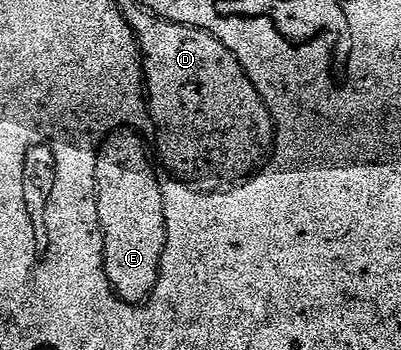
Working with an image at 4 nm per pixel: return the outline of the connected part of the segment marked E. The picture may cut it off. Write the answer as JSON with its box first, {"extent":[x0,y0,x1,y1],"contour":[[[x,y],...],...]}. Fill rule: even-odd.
{"extent":[95,127,169,305],"contour":[[[124,127],[122,129],[116,129],[114,133],[110,133],[108,137],[103,140],[102,145],[99,147],[99,154],[97,155],[97,171],[95,172],[95,194],[97,195],[97,215],[99,216],[99,222],[101,223],[101,231],[103,232],[103,262],[105,263],[105,275],[109,279],[109,283],[111,284],[111,289],[122,299],[125,303],[129,303],[130,305],[145,305],[149,298],[151,298],[151,293],[157,287],[157,283],[159,282],[159,272],[161,271],[161,263],[163,262],[163,252],[165,251],[165,247],[167,246],[167,242],[169,240],[169,222],[167,220],[167,211],[168,206],[165,204],[165,189],[159,186],[159,177],[155,174],[155,165],[156,162],[153,160],[151,162],[151,157],[147,154],[147,149],[143,146],[143,141],[138,132],[132,131],[130,128]]]}

